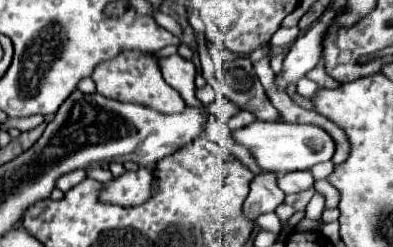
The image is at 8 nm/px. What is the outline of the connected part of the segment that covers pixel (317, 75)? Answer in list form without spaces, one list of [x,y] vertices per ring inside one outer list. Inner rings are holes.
[[[319,61],[319,63],[315,65],[315,69],[311,69],[305,77],[311,79],[311,81],[315,81],[315,83],[317,83],[319,87],[323,87],[323,89],[337,89],[337,87],[341,87],[339,81],[331,79],[331,77],[325,73],[325,63],[323,63],[323,61]]]

